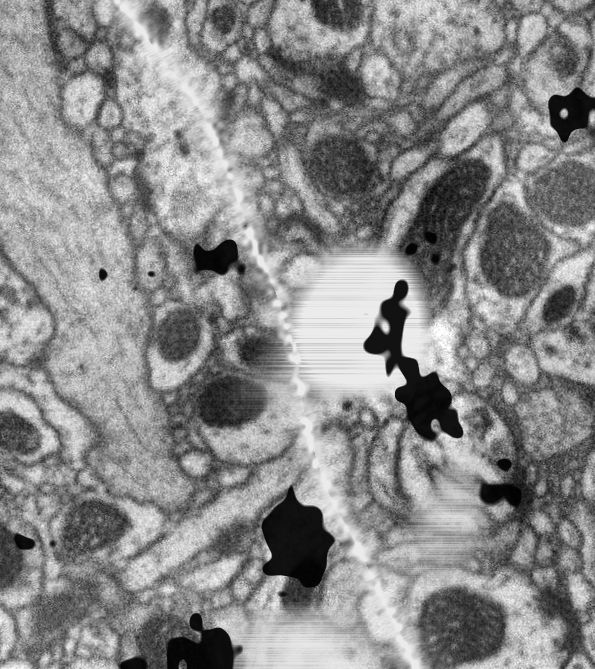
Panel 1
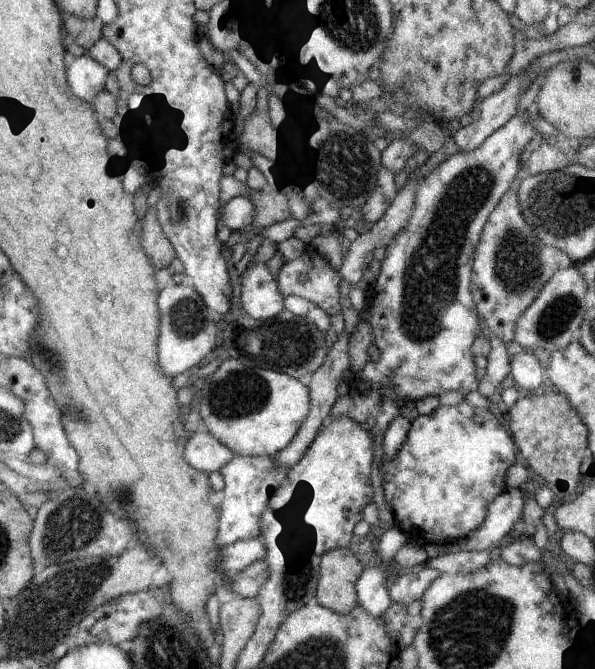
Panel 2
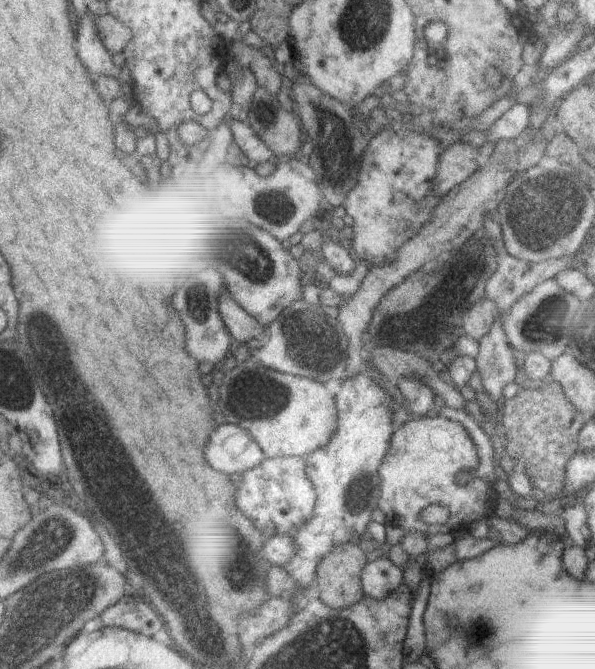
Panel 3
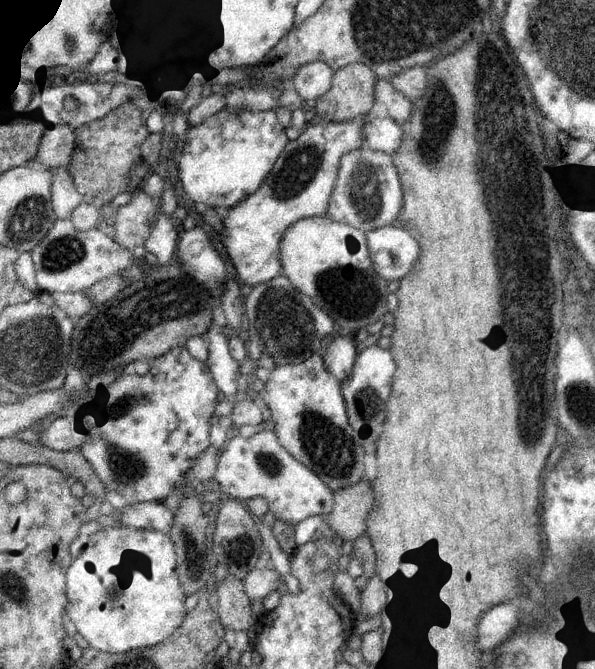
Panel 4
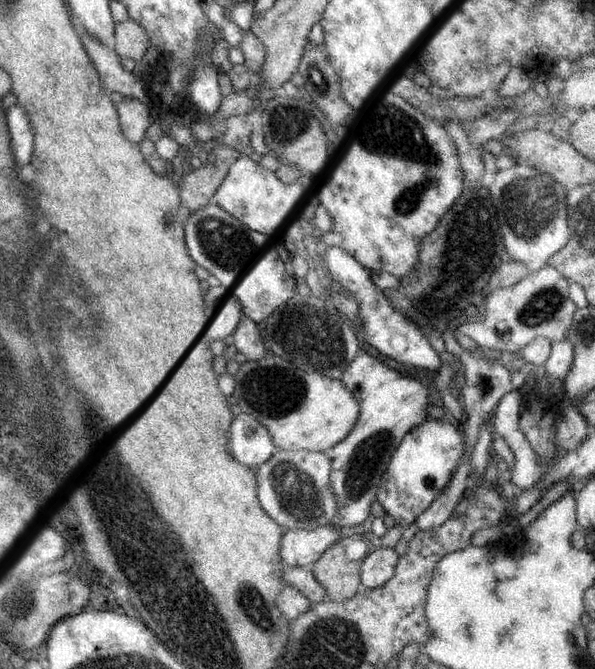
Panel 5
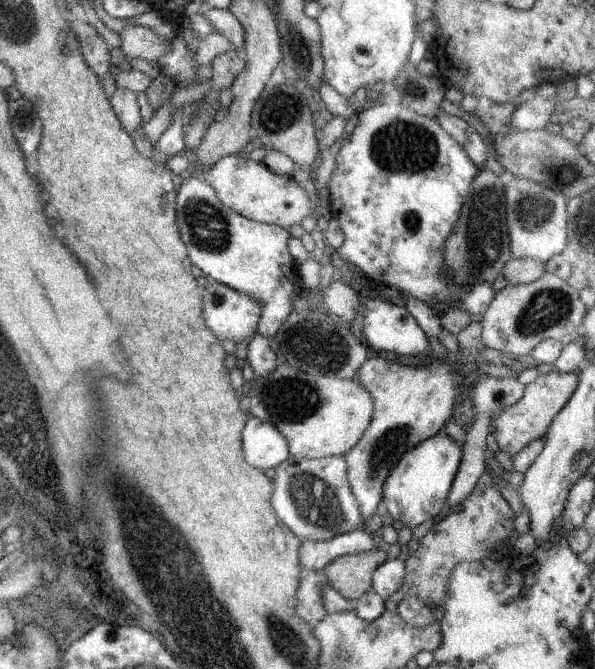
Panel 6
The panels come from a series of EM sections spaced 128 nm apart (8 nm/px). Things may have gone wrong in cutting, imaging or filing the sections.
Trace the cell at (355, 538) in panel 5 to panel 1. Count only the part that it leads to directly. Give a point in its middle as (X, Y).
(344, 586)

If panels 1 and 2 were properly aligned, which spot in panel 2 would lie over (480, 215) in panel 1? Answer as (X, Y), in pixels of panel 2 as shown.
(484, 223)

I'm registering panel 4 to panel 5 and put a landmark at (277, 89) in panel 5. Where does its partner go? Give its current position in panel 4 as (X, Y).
(229, 585)

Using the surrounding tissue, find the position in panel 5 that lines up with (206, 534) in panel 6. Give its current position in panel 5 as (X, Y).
(195, 525)

